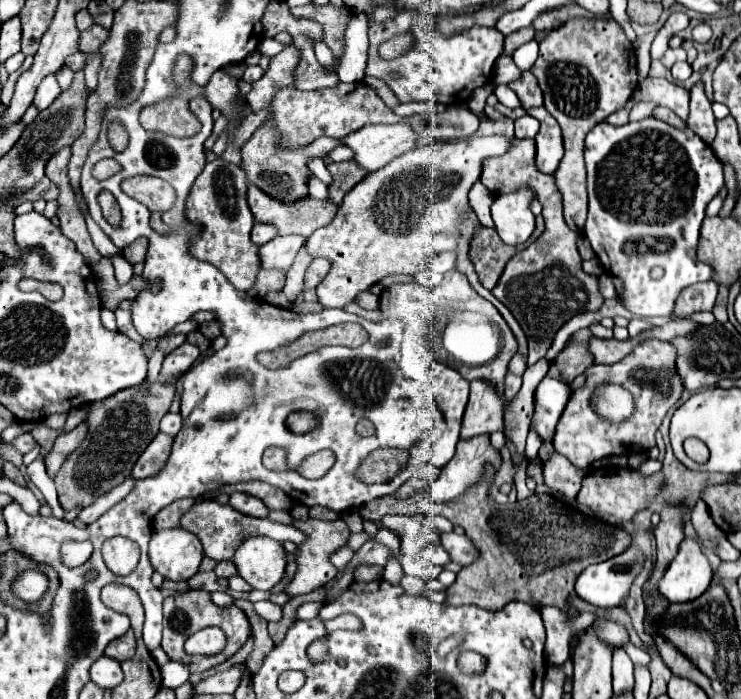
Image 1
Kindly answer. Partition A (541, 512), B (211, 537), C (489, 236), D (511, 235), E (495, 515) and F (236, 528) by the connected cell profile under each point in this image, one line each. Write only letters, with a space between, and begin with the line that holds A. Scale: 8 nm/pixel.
A E
B F
C
D

